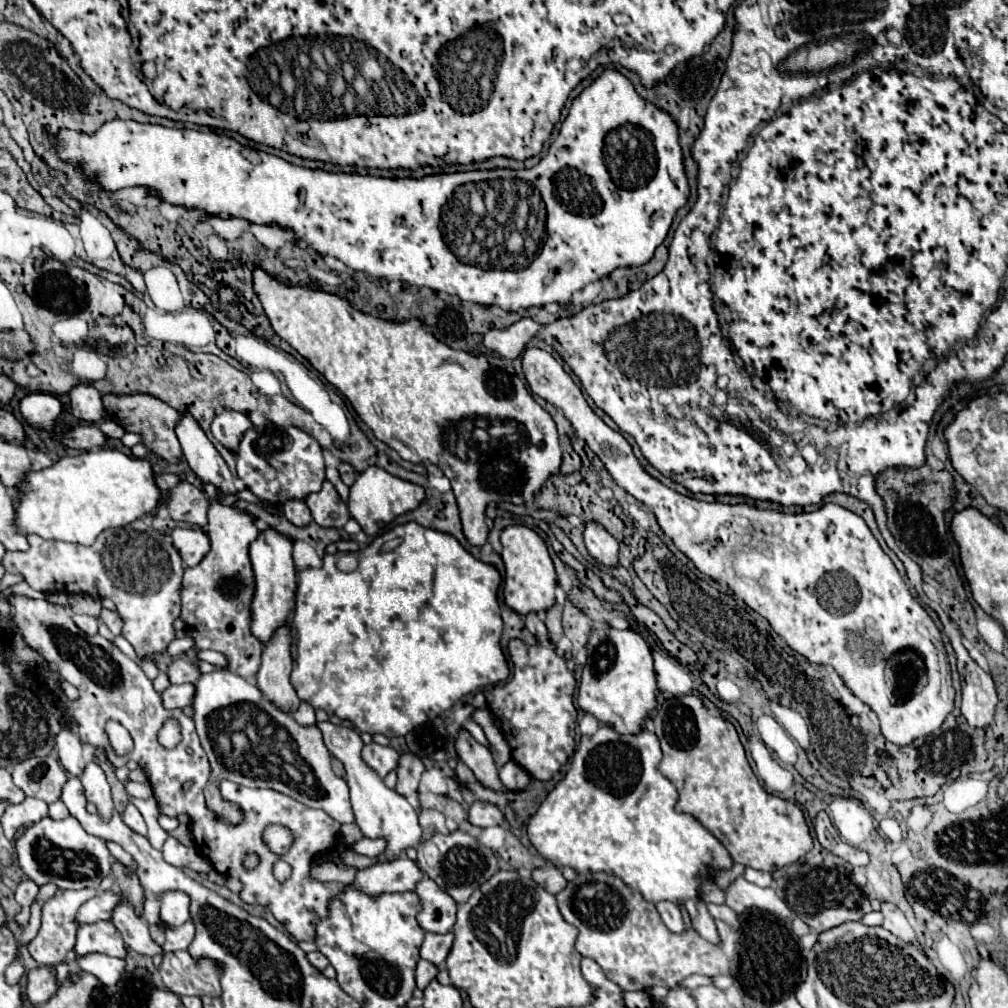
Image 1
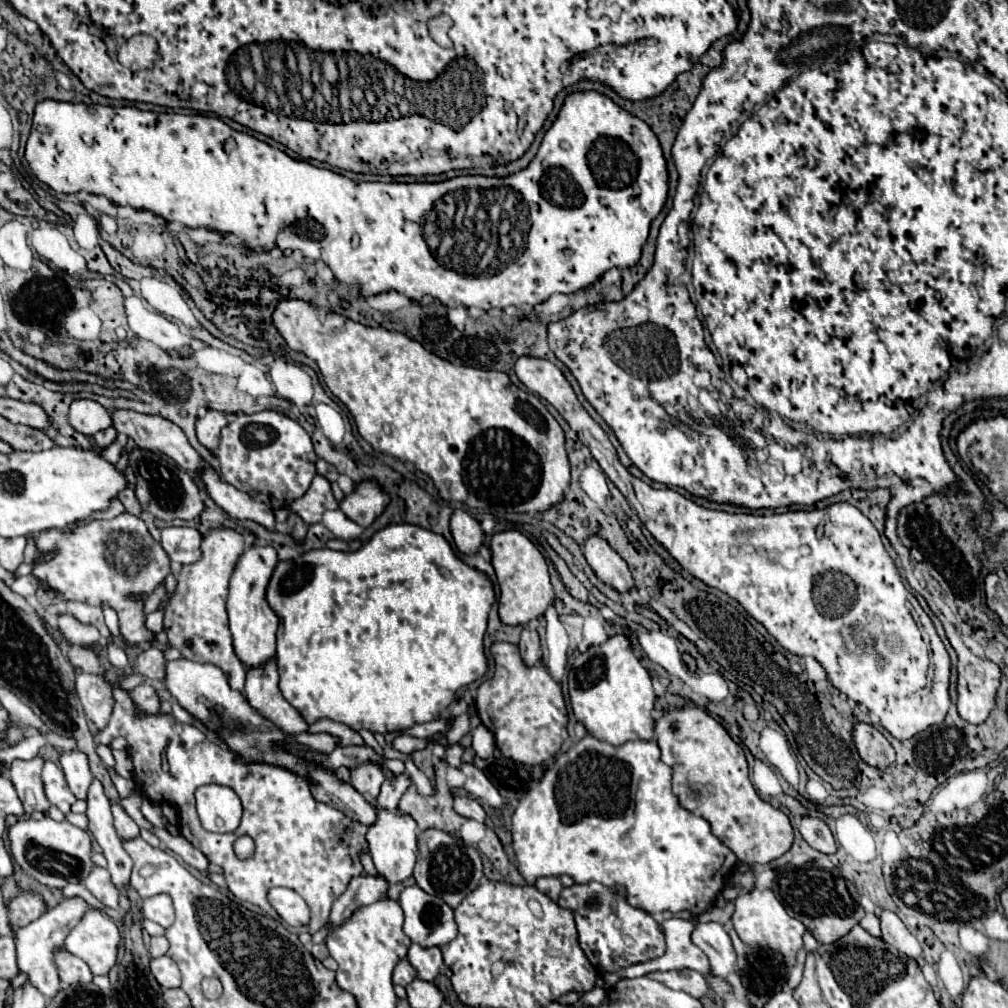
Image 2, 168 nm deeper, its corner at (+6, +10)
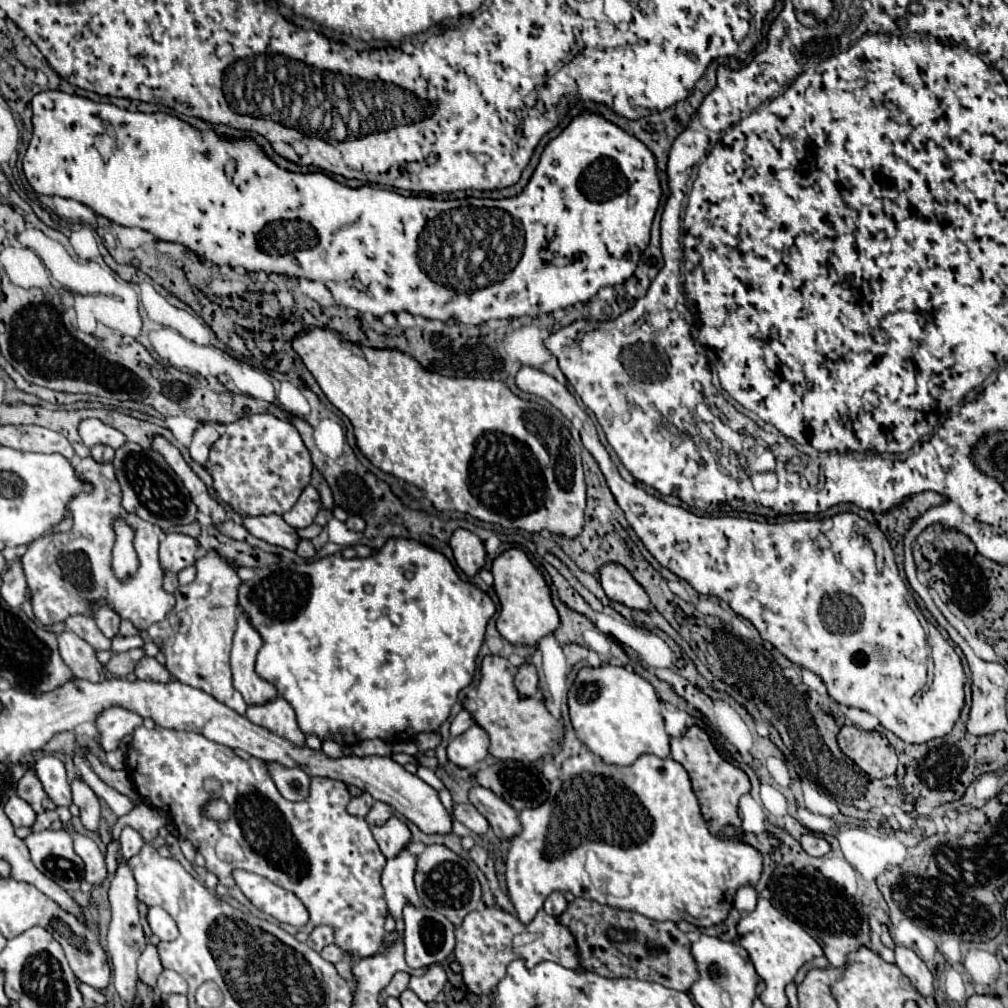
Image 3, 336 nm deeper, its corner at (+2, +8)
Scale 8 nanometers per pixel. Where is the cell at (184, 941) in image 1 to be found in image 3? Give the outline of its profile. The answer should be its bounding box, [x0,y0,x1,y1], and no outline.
[138,944,162,990]

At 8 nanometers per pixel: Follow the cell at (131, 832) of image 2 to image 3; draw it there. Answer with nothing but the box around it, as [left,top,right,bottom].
[120,828,144,860]

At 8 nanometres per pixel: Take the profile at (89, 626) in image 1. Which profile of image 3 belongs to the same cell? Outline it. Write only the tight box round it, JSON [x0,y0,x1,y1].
[58,632,104,682]

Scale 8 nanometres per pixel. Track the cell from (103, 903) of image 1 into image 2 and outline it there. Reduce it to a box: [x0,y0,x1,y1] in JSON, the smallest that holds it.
[16,896,90,998]

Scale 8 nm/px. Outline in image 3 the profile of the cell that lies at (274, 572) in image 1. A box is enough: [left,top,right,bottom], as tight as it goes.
[230,614,278,706]

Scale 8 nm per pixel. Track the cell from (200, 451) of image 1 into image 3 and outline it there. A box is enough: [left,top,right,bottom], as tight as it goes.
[244,514,300,550]

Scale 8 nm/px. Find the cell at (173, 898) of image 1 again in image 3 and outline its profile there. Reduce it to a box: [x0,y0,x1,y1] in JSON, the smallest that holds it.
[148,906,178,940]

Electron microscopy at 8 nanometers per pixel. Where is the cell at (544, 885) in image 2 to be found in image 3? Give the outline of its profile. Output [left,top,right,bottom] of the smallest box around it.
[544,892,566,916]

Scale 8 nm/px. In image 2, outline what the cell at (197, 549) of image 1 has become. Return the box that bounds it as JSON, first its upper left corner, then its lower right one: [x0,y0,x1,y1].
[160,526,202,564]

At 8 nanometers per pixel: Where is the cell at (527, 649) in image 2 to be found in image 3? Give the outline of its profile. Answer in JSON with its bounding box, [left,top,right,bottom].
[514,664,538,698]

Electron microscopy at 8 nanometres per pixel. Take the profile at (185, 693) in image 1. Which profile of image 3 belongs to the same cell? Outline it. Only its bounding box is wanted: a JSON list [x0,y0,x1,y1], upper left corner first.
[94,708,142,750]

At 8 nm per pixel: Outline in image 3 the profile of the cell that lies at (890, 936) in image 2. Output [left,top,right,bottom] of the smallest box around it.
[896,948,934,1000]

